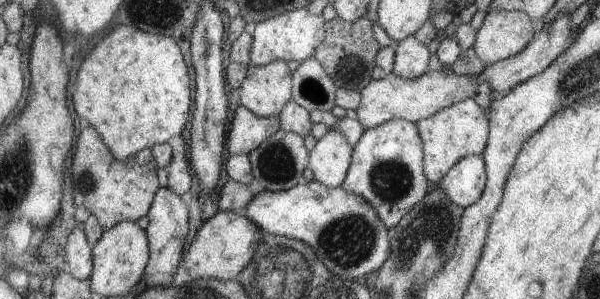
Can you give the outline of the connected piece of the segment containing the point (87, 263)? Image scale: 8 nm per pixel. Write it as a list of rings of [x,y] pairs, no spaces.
[[[81,227],[71,231],[65,251],[66,271],[78,280],[89,278],[93,269],[92,247]]]

